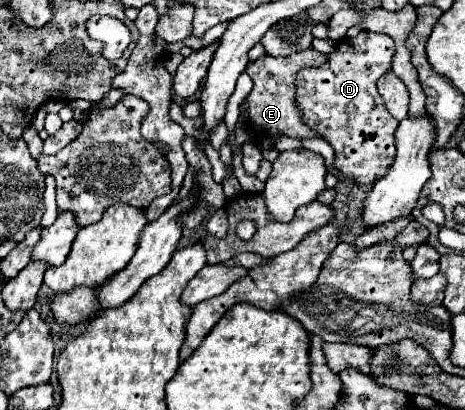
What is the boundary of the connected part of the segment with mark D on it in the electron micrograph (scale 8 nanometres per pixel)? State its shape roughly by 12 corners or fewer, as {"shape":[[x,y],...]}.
{"shape":[[363,30],[297,72],[303,122],[355,184],[385,176],[397,120],[377,80],[393,40]]}

